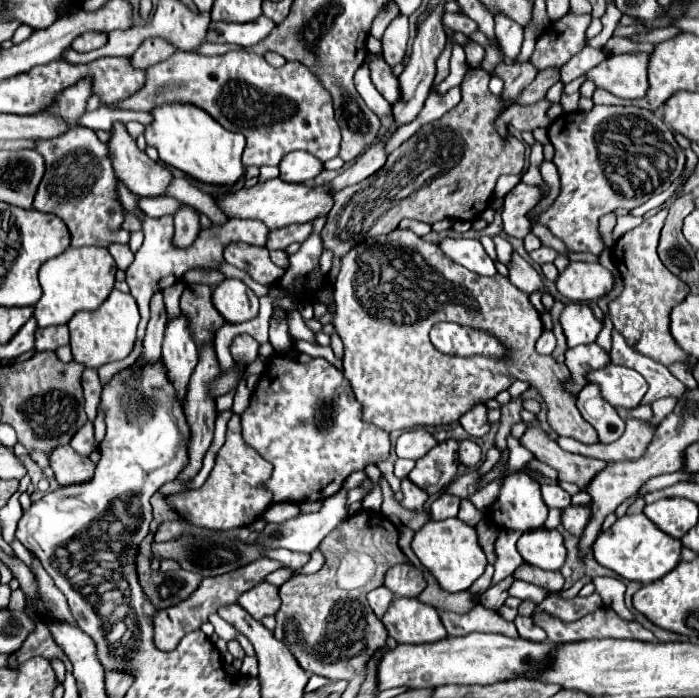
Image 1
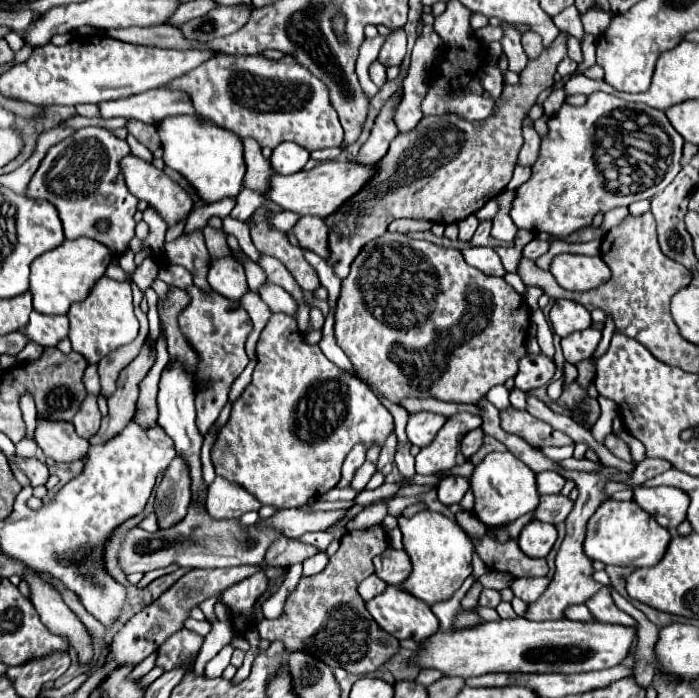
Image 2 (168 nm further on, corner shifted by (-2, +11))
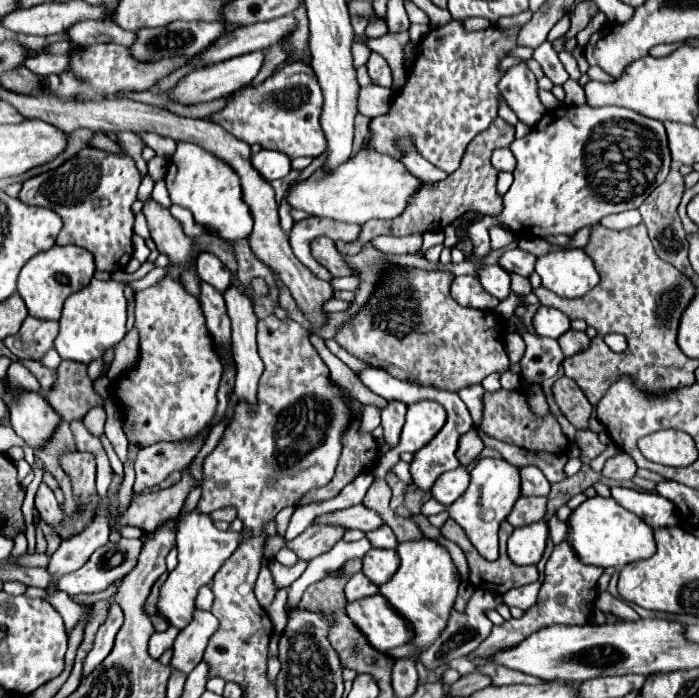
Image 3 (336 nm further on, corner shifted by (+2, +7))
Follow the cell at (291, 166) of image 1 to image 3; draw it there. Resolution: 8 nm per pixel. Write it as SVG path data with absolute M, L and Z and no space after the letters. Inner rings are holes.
M262 149L260 153L252 155L252 165L256 165L256 169L262 173L262 177L266 177L266 181L282 179L292 171L292 159L274 149Z

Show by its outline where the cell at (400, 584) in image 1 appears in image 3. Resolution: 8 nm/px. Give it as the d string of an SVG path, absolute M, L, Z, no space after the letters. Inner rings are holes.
M370 549L370 553L364 555L362 563L364 563L362 573L380 587L394 577L394 573L398 571L400 559L394 549Z

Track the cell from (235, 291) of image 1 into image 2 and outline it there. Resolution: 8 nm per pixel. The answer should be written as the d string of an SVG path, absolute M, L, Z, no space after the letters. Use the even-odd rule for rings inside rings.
M234 257L212 259L208 283L212 285L212 289L216 293L220 293L222 297L228 297L232 301L240 301L240 297L248 291L244 267Z

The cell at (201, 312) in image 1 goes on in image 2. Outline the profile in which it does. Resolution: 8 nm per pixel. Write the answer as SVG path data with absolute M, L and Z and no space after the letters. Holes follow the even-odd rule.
M198 287L186 289L190 295L190 305L180 313L180 329L190 341L190 345L200 355L200 391L196 393L196 427L200 435L206 435L212 423L218 419L222 407L228 401L230 387L234 379L244 371L248 365L248 355L244 351L244 343L248 333L252 331L252 321L244 307L236 307L234 301L228 301L226 297L220 297L218 293L200 293Z

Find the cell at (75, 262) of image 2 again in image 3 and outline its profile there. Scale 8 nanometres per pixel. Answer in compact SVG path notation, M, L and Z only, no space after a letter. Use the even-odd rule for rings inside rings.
M54 245L52 249L38 253L24 265L24 269L20 271L20 277L18 277L18 293L24 299L28 313L32 317L58 321L66 297L70 297L72 293L86 287L90 283L90 279L94 277L94 271L96 271L96 263L94 263L90 251L86 251L82 247L74 247L74 245L66 245L66 247Z

